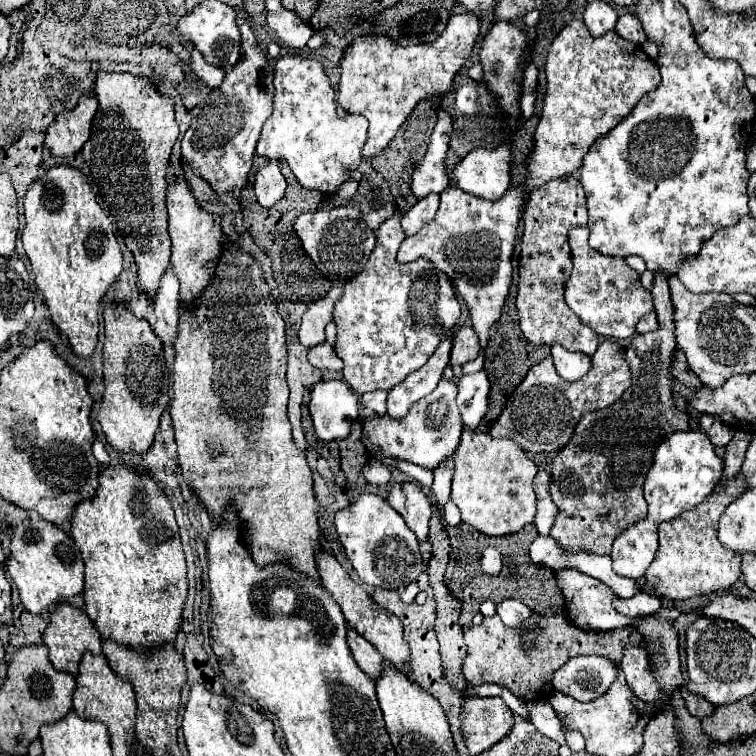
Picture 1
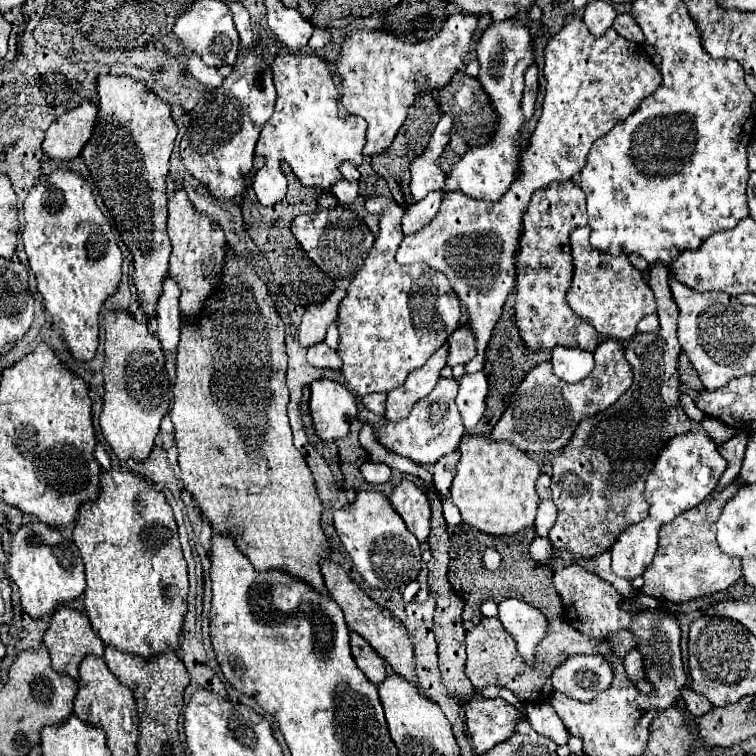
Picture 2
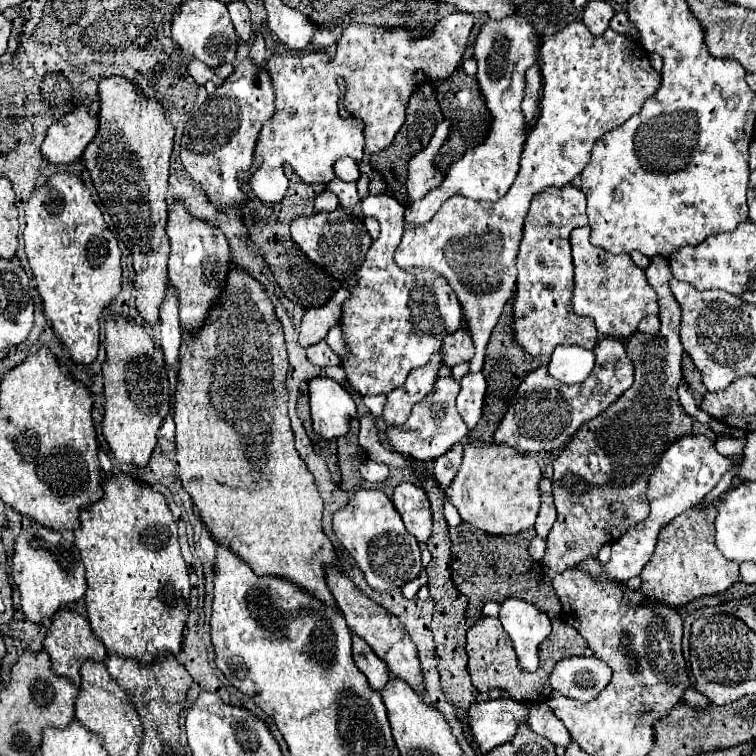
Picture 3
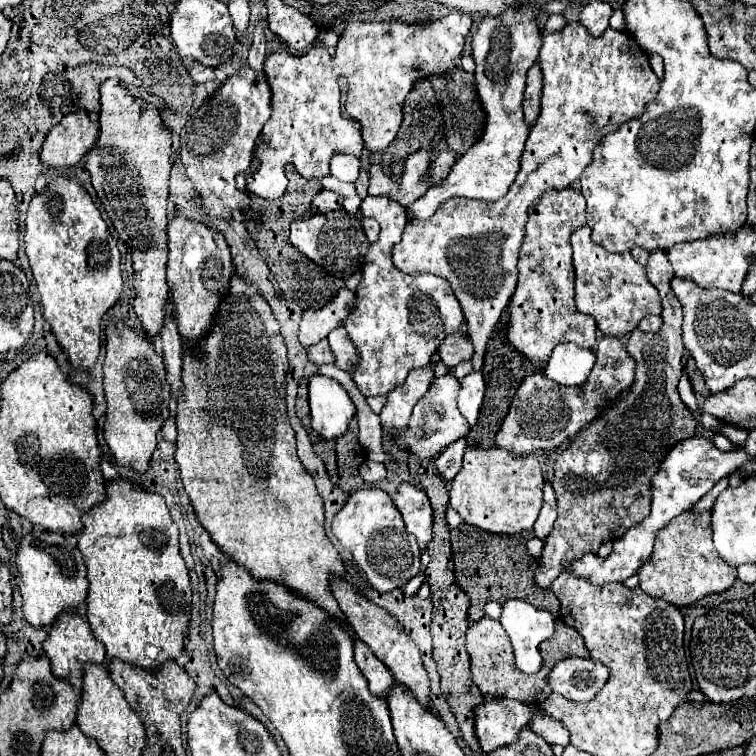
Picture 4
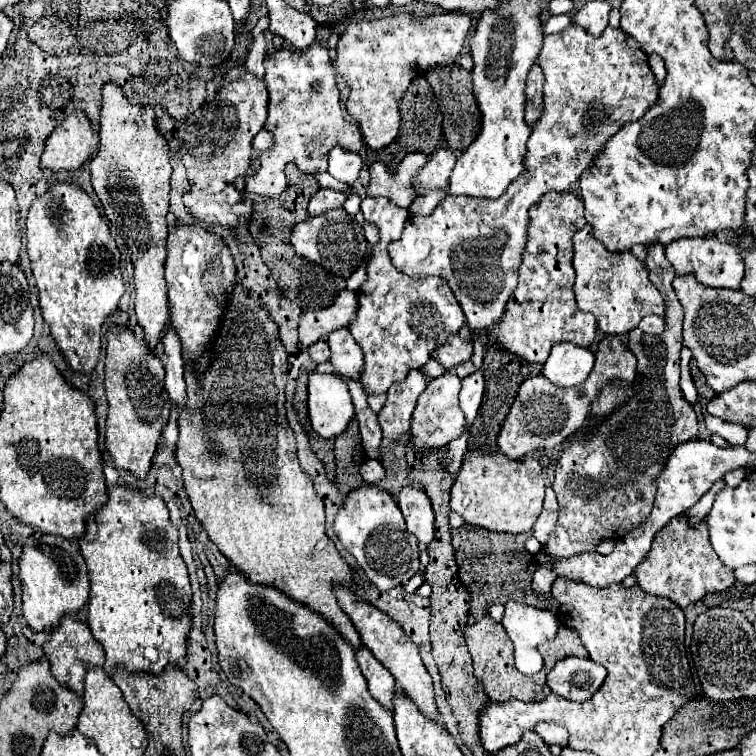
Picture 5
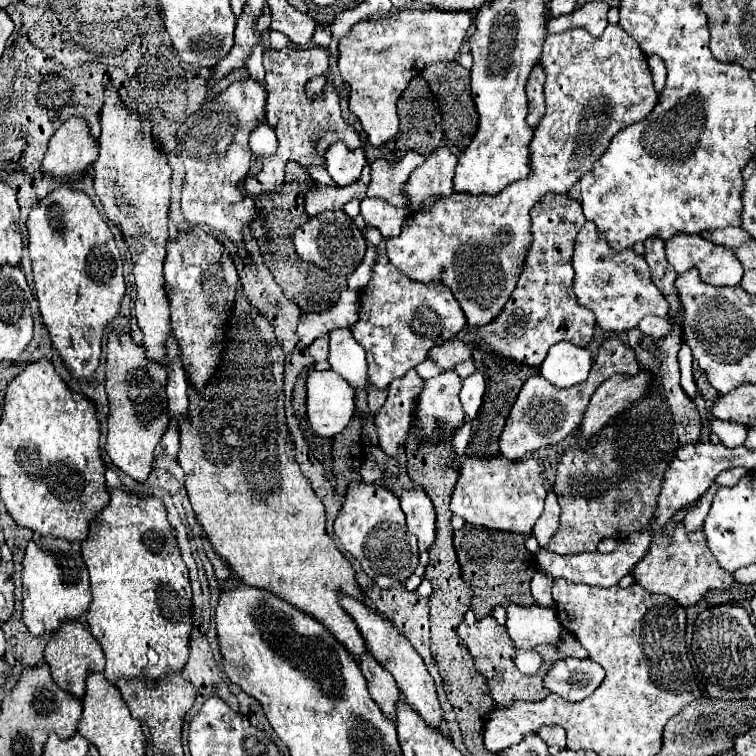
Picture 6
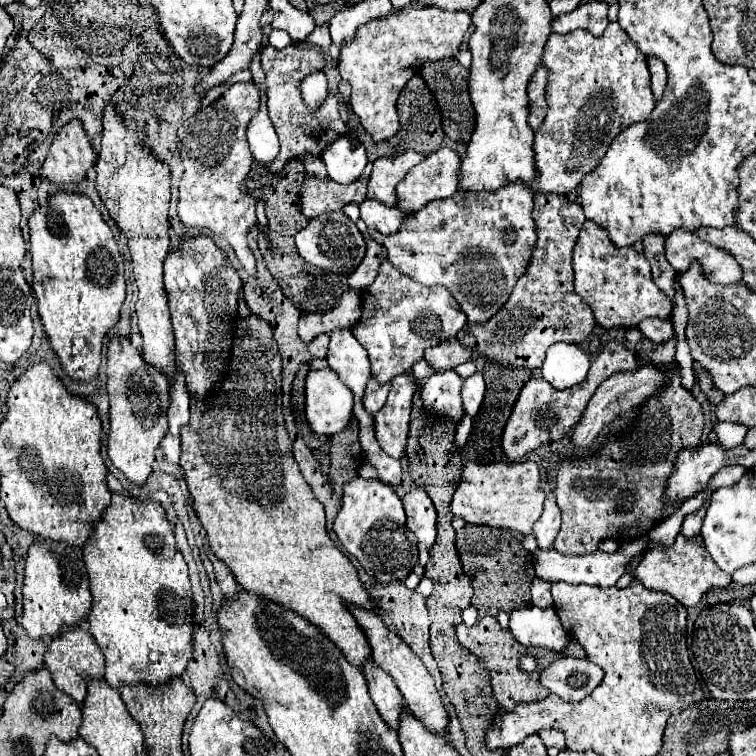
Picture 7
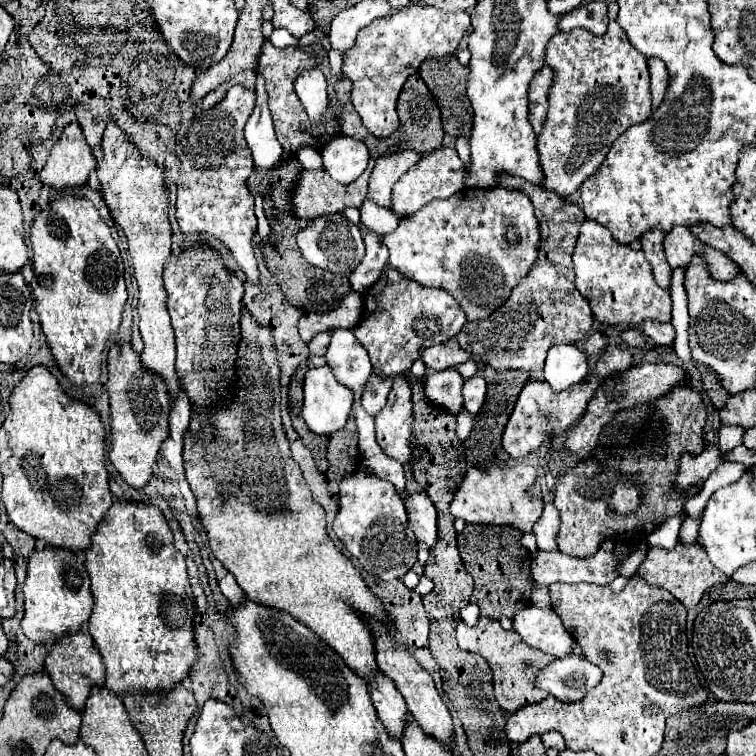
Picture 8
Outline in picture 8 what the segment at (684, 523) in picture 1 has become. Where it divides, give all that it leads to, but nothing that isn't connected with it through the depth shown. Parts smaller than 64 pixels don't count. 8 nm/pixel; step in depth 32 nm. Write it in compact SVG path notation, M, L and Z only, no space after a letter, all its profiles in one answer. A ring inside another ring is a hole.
M678 540L678 544L672 550L666 548L658 548L658 546L650 546L646 560L640 564L642 566L642 576L650 586L658 586L668 590L674 598L678 598L686 608L694 608L702 594L708 592L712 586L716 584L726 584L730 578L724 576L724 572L720 572L710 560L708 554L704 552L700 542L694 544L682 544Z

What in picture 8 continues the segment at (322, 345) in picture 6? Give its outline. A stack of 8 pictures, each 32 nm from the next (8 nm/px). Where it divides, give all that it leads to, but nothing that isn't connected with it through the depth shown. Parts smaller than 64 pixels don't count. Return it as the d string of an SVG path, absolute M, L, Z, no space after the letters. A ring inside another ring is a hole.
M322 332L322 334L314 336L312 342L308 344L310 354L314 354L314 356L324 356L326 350L328 350L328 344L330 344L330 334L328 334L328 332Z

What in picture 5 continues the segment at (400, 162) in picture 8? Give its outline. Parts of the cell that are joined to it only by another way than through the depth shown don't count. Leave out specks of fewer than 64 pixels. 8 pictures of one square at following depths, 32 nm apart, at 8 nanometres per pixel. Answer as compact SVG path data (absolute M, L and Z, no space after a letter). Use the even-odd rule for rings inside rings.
M420 152L420 154L408 154L398 166L400 168L398 172L388 172L384 168L384 162L370 164L368 196L384 196L398 206L408 208L416 198L416 192L412 192L412 176L416 176L416 172L420 172L420 168L426 162L428 156Z

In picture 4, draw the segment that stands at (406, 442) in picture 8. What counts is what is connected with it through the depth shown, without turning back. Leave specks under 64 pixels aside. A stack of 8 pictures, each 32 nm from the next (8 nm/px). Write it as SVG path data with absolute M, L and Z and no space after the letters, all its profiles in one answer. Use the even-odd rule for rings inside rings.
M438 354L432 356L432 364L424 368L416 368L408 374L406 382L388 392L388 402L380 412L380 422L384 430L390 434L394 428L404 428L412 414L412 408L422 398L424 392L432 386L434 380L434 364L438 362Z

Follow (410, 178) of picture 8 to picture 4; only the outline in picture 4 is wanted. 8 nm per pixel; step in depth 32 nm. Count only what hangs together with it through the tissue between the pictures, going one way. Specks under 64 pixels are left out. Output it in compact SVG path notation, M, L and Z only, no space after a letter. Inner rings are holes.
M448 150L438 152L436 158L434 158L434 162L430 164L430 172L428 172L430 180L434 180L434 184L442 184L446 180L448 172L450 172L454 160L456 160L456 154L452 154Z

